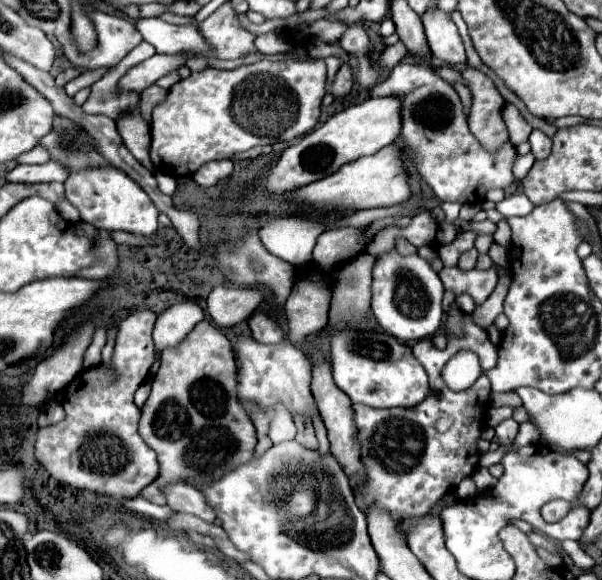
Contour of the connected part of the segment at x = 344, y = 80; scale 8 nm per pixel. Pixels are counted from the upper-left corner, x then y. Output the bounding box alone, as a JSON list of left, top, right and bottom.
[331,64,353,98]

